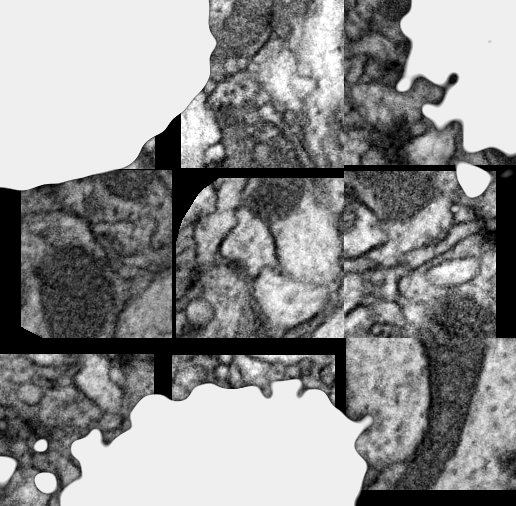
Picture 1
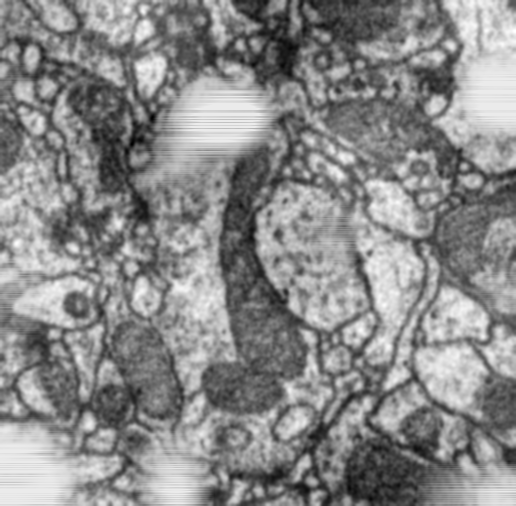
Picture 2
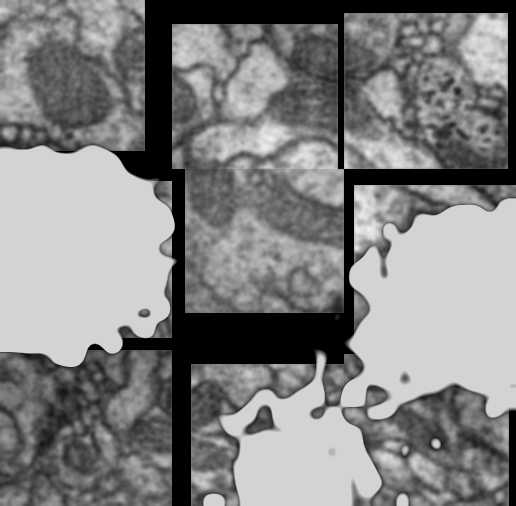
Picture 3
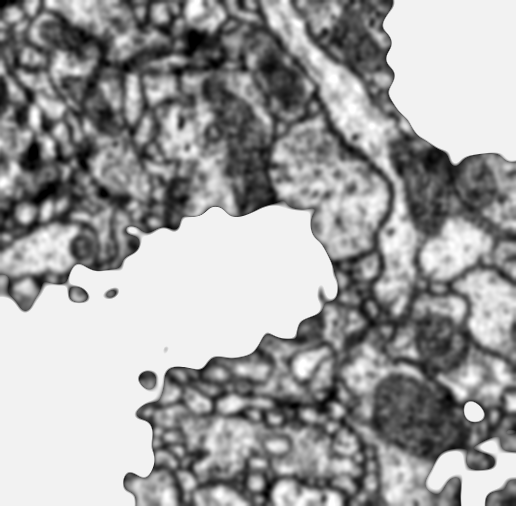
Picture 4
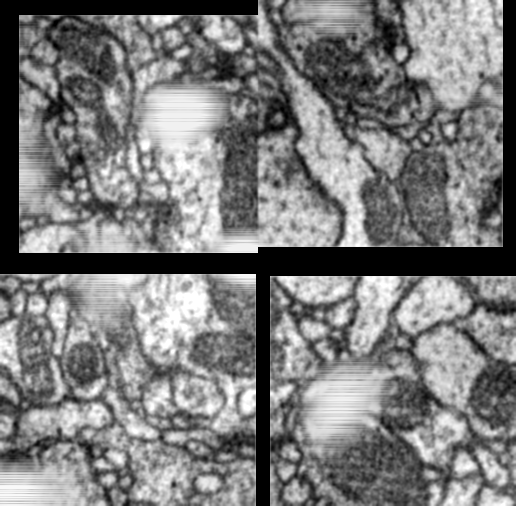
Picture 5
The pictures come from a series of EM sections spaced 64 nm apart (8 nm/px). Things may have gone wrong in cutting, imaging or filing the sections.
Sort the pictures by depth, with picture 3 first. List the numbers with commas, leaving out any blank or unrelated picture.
3, 4, 5, 1, 2

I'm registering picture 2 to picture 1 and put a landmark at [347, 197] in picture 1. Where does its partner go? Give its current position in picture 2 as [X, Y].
[419, 445]

